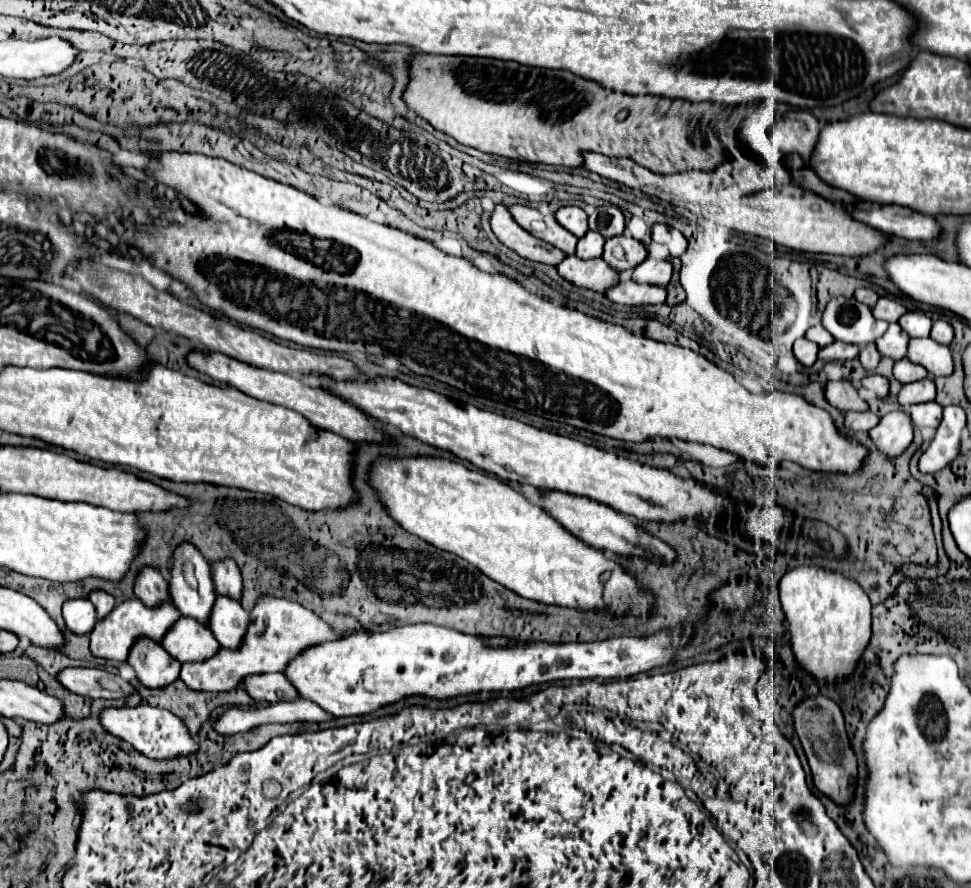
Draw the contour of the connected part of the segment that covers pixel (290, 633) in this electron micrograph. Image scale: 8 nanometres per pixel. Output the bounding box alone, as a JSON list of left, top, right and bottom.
[180,596,342,692]

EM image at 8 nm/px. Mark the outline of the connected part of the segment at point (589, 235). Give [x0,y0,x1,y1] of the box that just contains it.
[576,232,604,260]

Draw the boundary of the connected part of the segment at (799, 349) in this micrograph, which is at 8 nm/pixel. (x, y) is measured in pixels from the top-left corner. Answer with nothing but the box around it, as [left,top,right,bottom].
[794,338,818,366]

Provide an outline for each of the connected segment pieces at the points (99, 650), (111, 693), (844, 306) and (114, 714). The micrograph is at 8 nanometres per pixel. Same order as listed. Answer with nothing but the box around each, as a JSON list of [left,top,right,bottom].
[[90,598,180,662],[58,668,136,698],[822,298,888,346],[100,704,198,760]]

